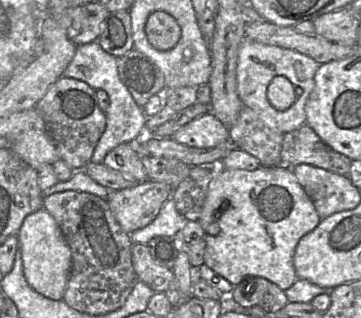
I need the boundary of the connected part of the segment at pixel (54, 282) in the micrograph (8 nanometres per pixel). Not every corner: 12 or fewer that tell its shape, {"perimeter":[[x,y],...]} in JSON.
{"perimeter":[[41,208],[17,237],[24,277],[62,300],[72,253],[55,219]]}

